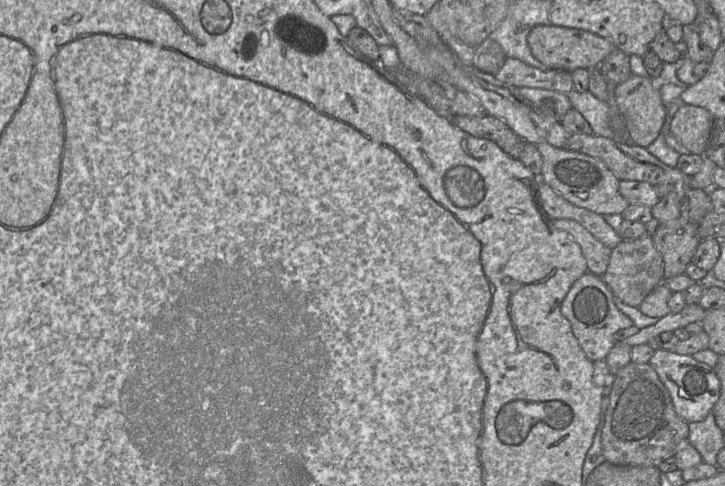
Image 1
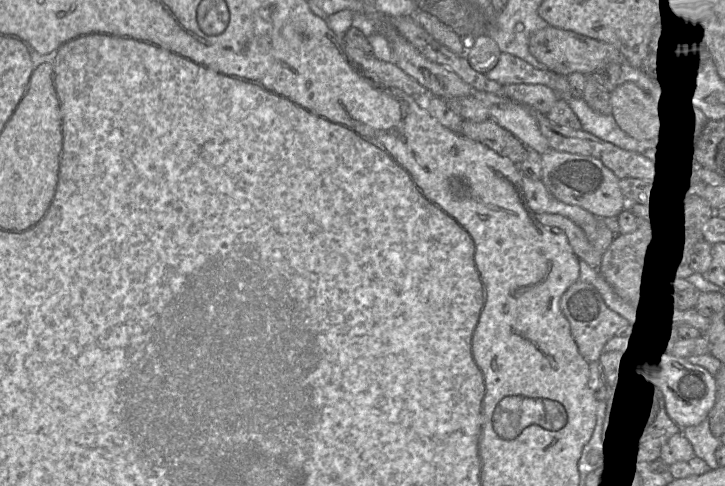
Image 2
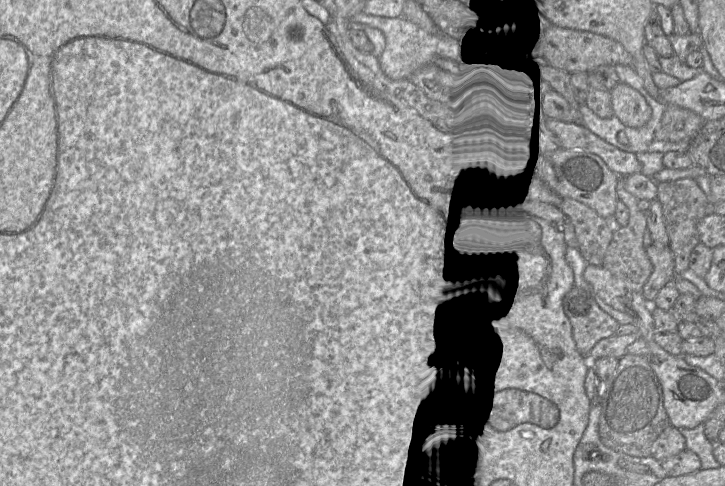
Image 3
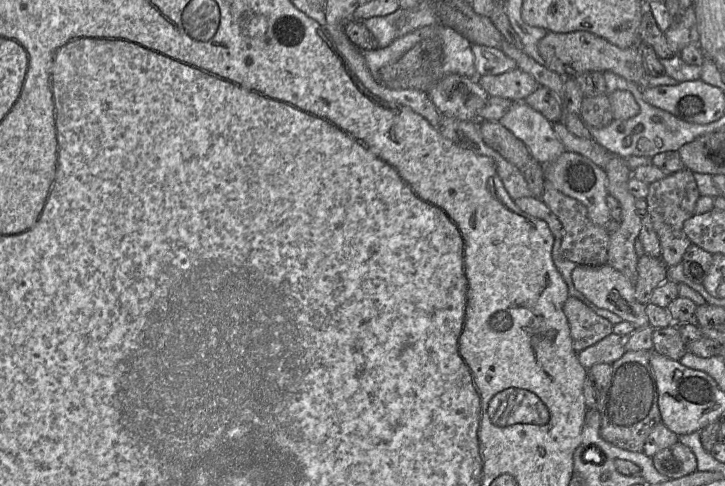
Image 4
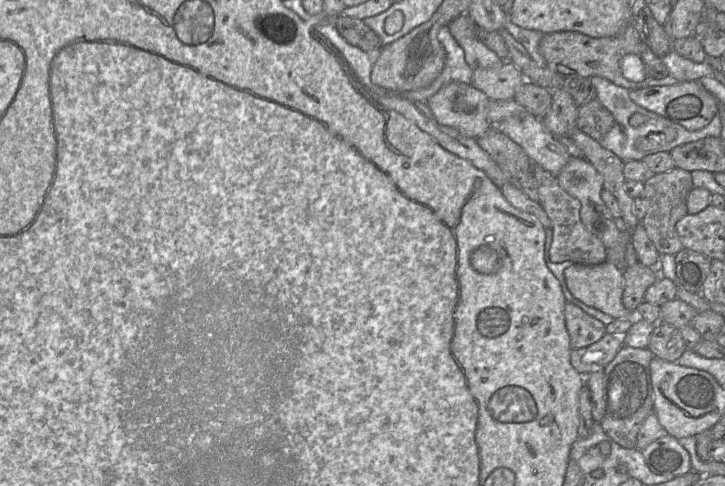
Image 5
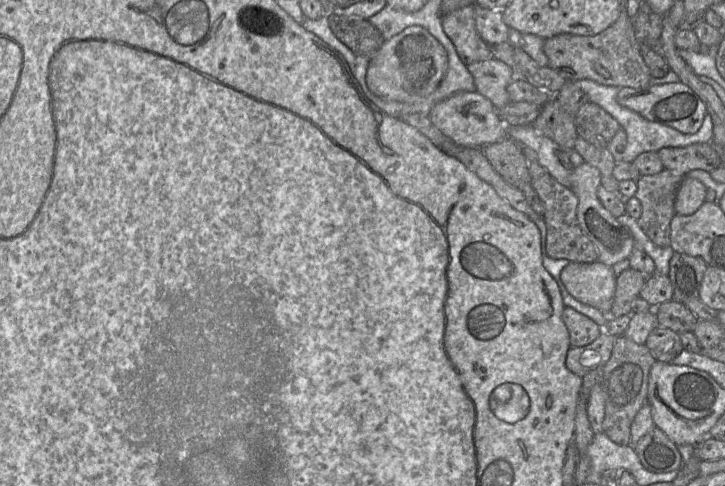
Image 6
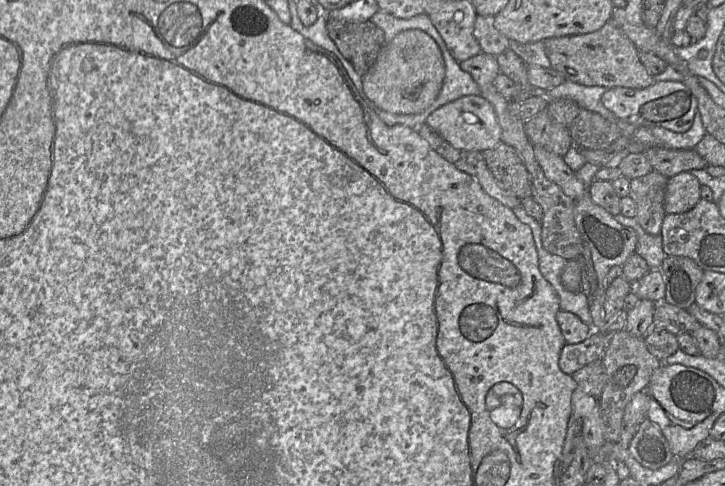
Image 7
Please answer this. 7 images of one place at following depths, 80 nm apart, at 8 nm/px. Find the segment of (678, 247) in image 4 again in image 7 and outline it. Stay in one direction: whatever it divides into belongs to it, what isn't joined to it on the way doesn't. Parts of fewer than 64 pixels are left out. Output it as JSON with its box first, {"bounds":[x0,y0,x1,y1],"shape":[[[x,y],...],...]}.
{"bounds":[629,171,668,235],"shape":[[[652,171],[630,181],[629,197],[637,208],[635,219],[651,235],[661,233],[666,216],[664,198],[668,180],[665,175]]]}

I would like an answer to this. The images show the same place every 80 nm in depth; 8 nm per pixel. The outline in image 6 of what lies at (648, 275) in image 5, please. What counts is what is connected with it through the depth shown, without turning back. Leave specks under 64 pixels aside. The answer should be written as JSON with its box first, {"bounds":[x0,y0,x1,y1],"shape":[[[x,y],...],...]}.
{"bounds":[610,267,647,317],"shape":[[[630,267],[617,276],[615,295],[610,311],[612,317],[631,315],[632,303],[639,297],[647,278],[641,272]]]}

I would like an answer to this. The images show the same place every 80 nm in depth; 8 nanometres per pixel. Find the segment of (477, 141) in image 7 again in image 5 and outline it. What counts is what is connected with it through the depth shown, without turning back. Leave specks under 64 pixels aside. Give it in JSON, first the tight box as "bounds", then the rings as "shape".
{"bounds":[427,82,495,139],"shape":[[[451,82],[431,96],[427,103],[440,124],[477,139],[495,126],[487,116],[490,101],[472,84]]]}

